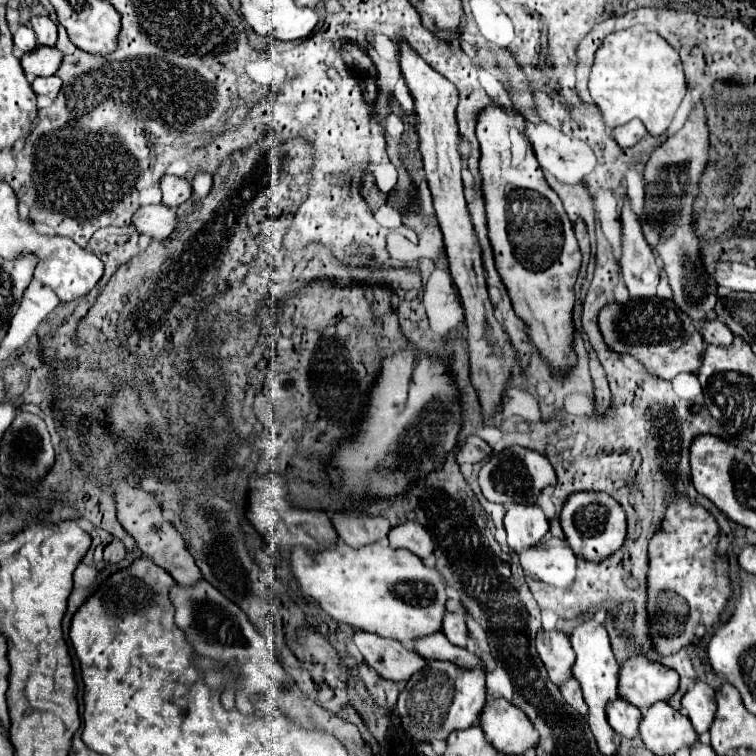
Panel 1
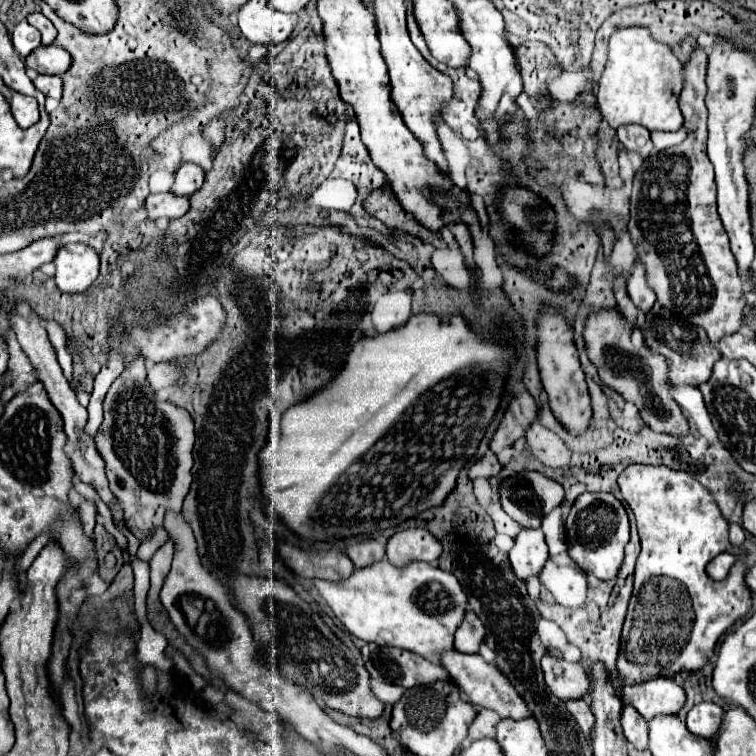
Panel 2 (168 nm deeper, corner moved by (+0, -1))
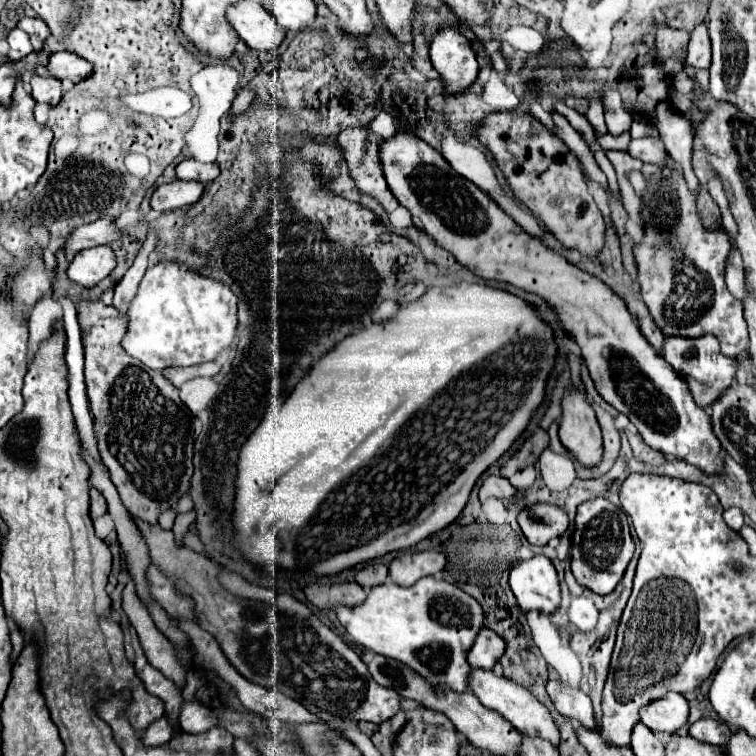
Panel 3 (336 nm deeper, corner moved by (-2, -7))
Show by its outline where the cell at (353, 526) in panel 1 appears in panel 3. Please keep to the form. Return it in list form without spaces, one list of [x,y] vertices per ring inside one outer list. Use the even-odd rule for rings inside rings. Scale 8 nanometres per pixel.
[[[375,563],[375,565],[369,565],[369,567],[361,569],[361,571],[357,571],[357,583],[365,591],[369,591],[369,589],[373,589],[377,585],[383,585],[385,581],[387,581],[387,567],[381,565],[381,563]]]

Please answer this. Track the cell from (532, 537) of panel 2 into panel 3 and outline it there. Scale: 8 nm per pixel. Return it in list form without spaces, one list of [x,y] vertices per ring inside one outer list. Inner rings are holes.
[[[535,555],[533,559],[521,561],[519,565],[515,565],[509,573],[509,585],[511,585],[511,591],[513,591],[513,595],[515,595],[523,613],[537,611],[537,613],[553,615],[557,611],[557,607],[561,605],[559,577],[557,577],[557,571],[555,571],[553,563],[545,555]]]

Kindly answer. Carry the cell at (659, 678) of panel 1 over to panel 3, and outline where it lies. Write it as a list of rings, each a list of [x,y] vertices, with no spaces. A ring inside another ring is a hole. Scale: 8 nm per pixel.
[[[667,693],[665,697],[645,705],[641,709],[641,723],[653,733],[675,733],[687,723],[689,703],[679,693]]]

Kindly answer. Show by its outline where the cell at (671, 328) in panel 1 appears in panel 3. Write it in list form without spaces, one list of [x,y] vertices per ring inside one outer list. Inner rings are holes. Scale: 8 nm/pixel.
[[[705,335],[699,339],[669,337],[663,349],[663,357],[687,381],[689,391],[701,409],[709,407],[715,401],[715,397],[719,397],[725,389],[729,389],[737,371],[737,361],[731,357],[725,357],[719,351],[719,341],[713,335]]]

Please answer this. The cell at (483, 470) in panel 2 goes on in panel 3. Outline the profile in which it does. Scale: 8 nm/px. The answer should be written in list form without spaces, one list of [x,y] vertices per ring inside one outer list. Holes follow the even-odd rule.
[[[489,475],[485,477],[481,489],[479,489],[479,499],[481,503],[487,499],[511,499],[517,495],[517,489],[505,479],[505,477],[497,477],[497,475]]]

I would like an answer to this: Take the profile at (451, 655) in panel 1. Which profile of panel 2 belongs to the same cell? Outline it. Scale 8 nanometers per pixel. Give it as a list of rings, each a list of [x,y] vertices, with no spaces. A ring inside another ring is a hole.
[[[455,649],[451,651],[443,651],[439,655],[441,665],[445,667],[445,671],[449,673],[449,677],[459,685],[459,689],[465,693],[465,699],[469,703],[475,703],[479,707],[491,709],[495,713],[499,713],[501,717],[511,717],[511,719],[525,719],[531,713],[527,711],[527,705],[523,699],[519,699],[517,691],[513,689],[513,685],[497,671],[495,665],[489,665],[483,661],[481,655],[469,655],[469,653],[459,653]]]

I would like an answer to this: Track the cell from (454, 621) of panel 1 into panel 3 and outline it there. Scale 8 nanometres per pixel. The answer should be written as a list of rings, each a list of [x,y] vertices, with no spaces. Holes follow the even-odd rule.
[[[483,627],[469,651],[469,665],[473,669],[493,669],[493,665],[505,653],[505,641],[493,633],[491,629]]]

